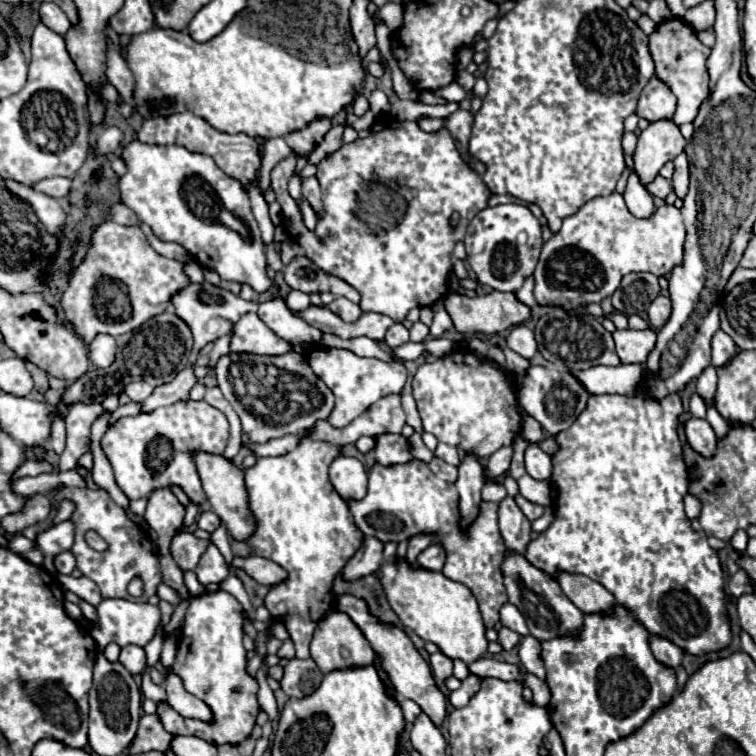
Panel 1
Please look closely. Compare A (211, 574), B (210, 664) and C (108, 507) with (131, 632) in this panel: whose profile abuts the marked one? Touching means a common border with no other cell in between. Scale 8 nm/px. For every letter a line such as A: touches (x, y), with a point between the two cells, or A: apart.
A: apart
B: apart
C: touches (125, 598)

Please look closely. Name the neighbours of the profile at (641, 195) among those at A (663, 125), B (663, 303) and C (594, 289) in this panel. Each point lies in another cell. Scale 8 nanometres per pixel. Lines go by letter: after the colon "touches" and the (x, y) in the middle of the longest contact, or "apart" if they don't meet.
A: touches (639, 177)
B: apart
C: touches (633, 214)

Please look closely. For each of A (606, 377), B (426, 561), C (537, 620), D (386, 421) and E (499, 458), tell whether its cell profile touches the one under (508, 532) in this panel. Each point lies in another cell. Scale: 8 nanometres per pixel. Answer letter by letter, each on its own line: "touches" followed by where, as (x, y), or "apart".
A: apart
B: apart
C: touches (515, 551)
D: apart
E: apart

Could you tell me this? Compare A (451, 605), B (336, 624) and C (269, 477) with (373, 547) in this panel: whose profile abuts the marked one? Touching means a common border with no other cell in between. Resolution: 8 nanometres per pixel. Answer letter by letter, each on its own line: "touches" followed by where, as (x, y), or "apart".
A: touches (380, 566)
B: apart
C: touches (352, 556)

